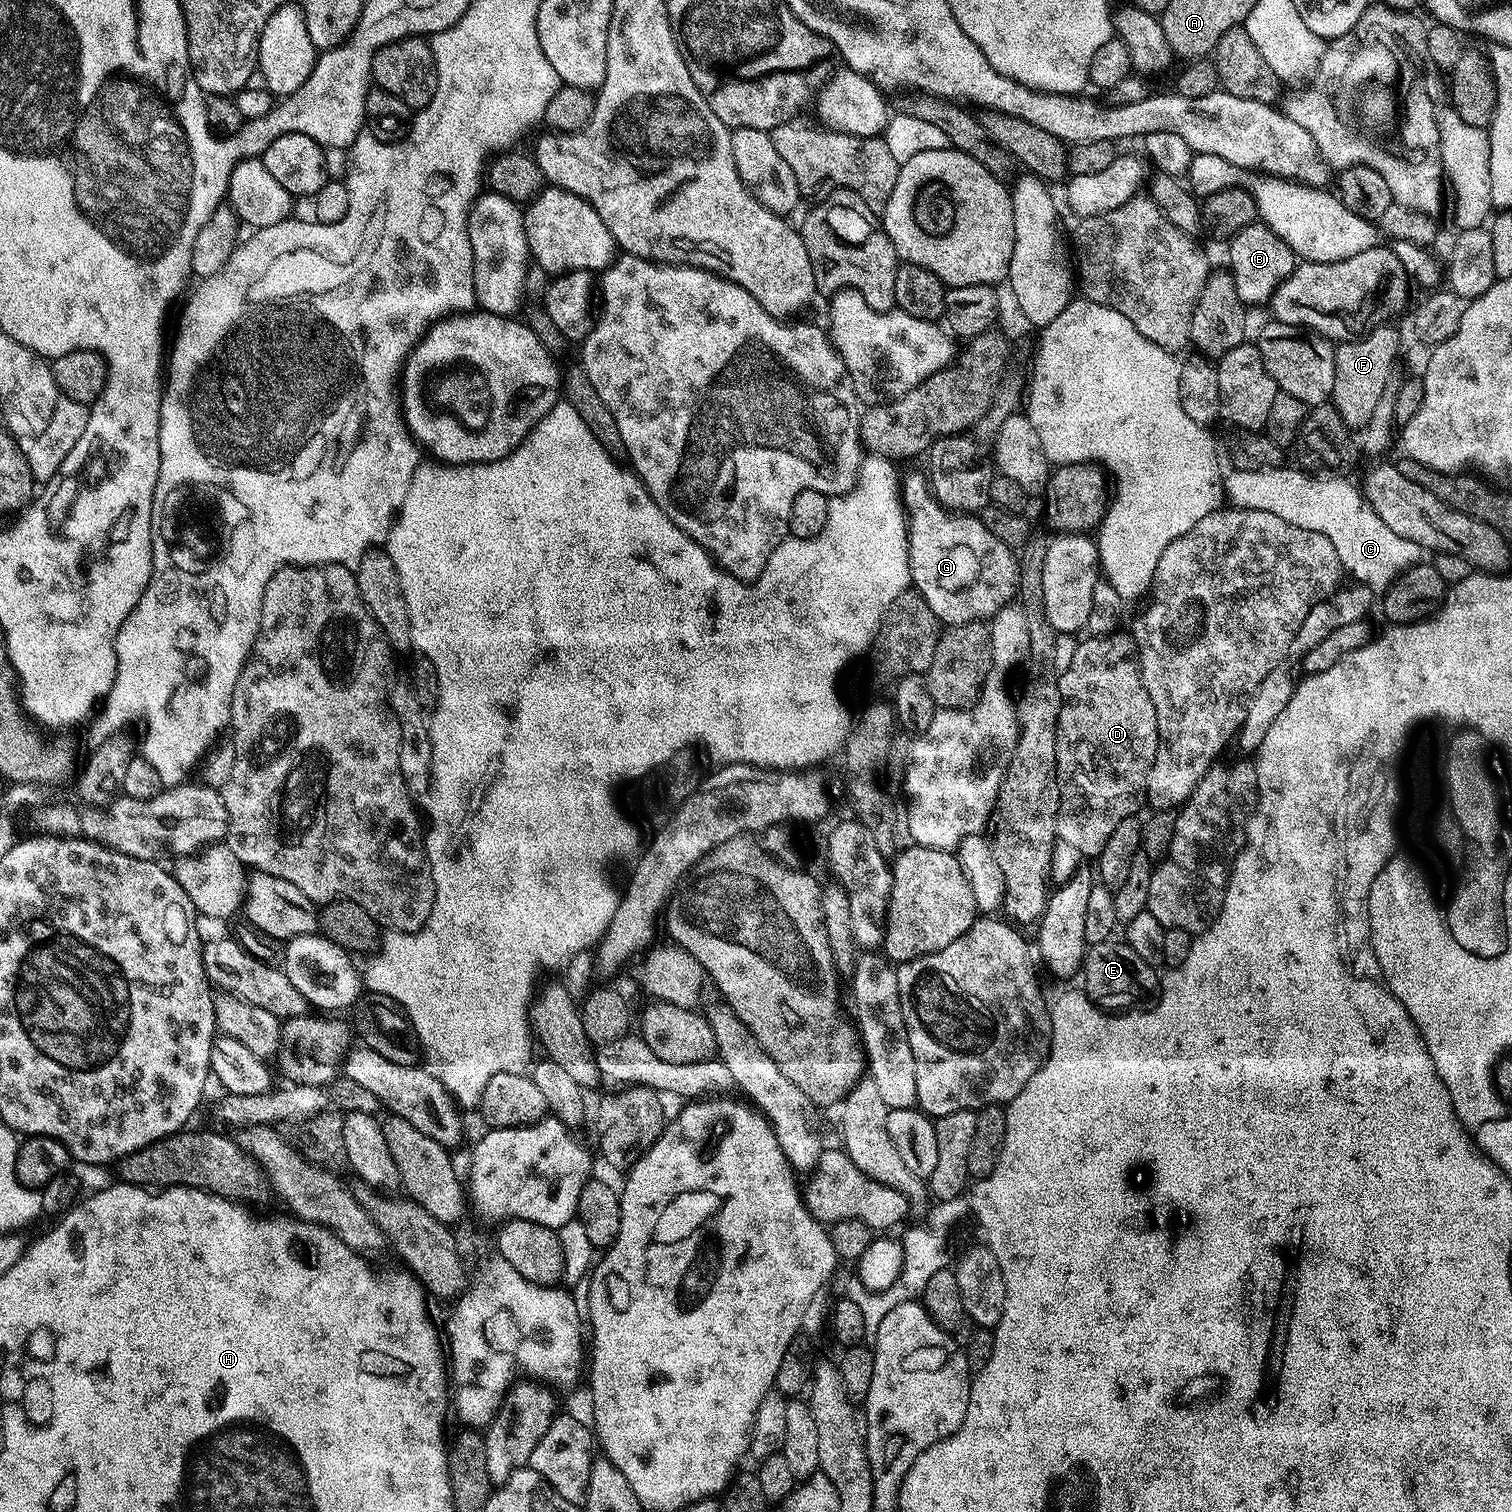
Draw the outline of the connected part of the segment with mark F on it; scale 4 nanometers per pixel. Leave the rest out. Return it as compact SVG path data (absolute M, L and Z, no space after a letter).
M1388 322L1377 324L1367 332L1335 345L1334 390L1330 403L1339 410L1350 429L1367 429L1378 402L1385 399L1387 392L1384 391L1388 388L1388 379L1400 352L1400 332L1390 325Z

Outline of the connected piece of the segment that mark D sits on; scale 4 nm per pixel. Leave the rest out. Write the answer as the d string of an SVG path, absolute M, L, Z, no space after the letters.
M1117 630L1108 635L1092 634L1089 640L1080 640L1074 650L1074 658L1066 672L1058 676L1060 685L1060 717L1058 718L1058 730L1056 731L1056 780L1060 783L1060 809L1056 815L1056 834L1062 842L1070 842L1075 846L1081 857L1099 857L1102 846L1114 834L1114 829L1126 818L1136 816L1140 807L1146 804L1146 789L1148 787L1148 772L1156 761L1156 752L1160 749L1160 735L1158 734L1158 714L1154 714L1154 702L1150 702L1150 694L1146 694L1146 686L1142 682L1140 673L1140 661L1136 651L1136 638L1131 631Z

